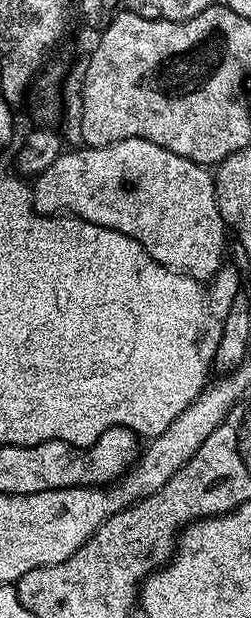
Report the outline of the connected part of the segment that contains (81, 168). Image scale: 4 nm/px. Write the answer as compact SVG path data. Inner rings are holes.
M126 138L122 142L114 142L105 148L80 146L77 152L61 151L60 157L35 177L31 189L33 206L36 207L37 212L45 216L67 214L103 228L118 230L122 234L126 234L128 230L128 236L136 234L138 230L136 236L140 238L140 244L146 250L146 254L150 254L154 262L174 272L187 272L198 281L208 282L225 263L226 225L218 210L213 173L205 165L195 164L192 160L182 158L149 140ZM124 194L138 194L140 200L148 204L142 204L138 208L134 206L134 210L130 210L130 216L126 216L126 210L118 206L120 204L118 200L122 200Z

